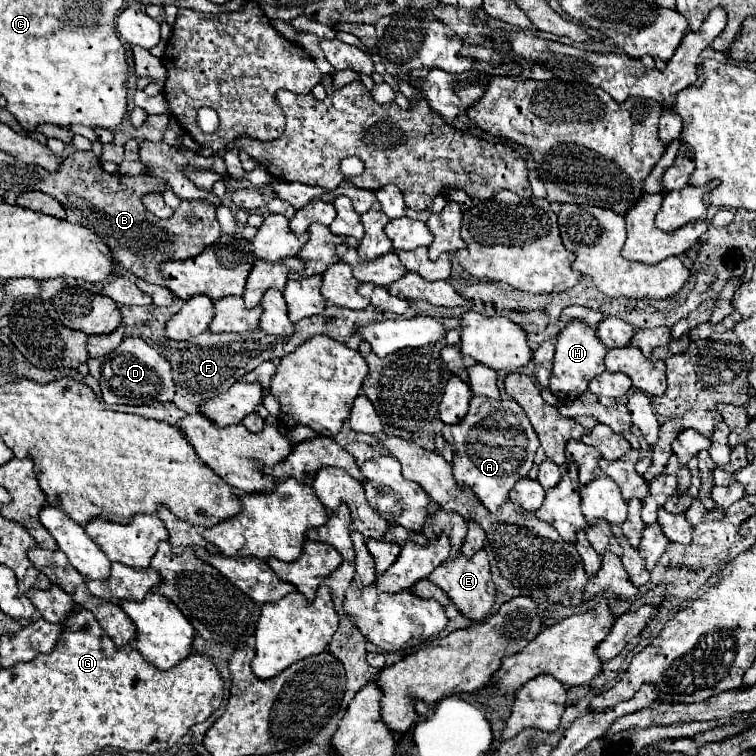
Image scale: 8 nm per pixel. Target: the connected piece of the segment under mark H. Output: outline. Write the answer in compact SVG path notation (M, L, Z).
M570 322L566 324L566 328L558 334L558 342L556 342L556 354L554 354L554 368L552 368L552 376L550 376L550 392L562 402L562 404L570 404L574 402L582 392L586 392L588 382L596 376L600 376L606 368L602 364L606 354L604 344L598 340L596 332L592 328L588 328L582 322Z

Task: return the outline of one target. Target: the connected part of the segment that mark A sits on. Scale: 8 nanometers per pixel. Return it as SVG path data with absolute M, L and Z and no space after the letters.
M472 396L470 406L468 406L468 414L462 418L462 422L454 424L454 426L444 426L442 436L446 438L446 442L452 446L454 450L454 460L452 460L452 468L454 468L454 480L458 486L462 488L470 488L472 494L490 510L496 512L500 508L502 502L506 502L512 486L526 478L532 462L534 462L534 454L536 448L540 446L538 436L528 420L528 416L524 414L524 410L514 402L514 400L486 400L486 396Z

